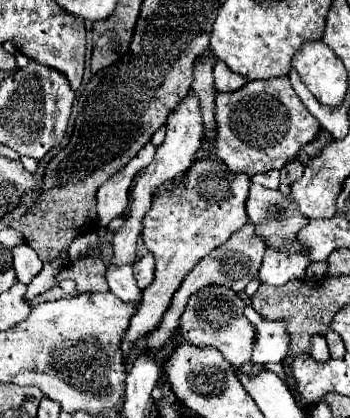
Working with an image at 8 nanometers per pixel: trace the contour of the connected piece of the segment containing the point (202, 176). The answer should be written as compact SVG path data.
M203 158L197 160L179 182L153 198L151 210L143 218L143 242L155 256L157 270L153 284L143 290L143 300L123 334L123 342L119 346L123 358L127 358L131 346L135 346L143 334L151 334L151 330L159 326L159 318L163 318L167 306L171 306L171 298L181 286L185 274L191 272L205 254L247 224L247 194L249 176L229 172L219 158Z

